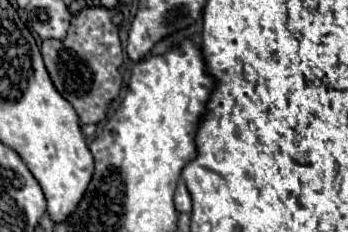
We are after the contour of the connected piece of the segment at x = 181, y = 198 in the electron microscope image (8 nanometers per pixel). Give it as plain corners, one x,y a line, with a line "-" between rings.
179,180
177,190
175,190
175,208
177,208
177,212
185,212
185,214
191,212
191,196
189,196
183,180

